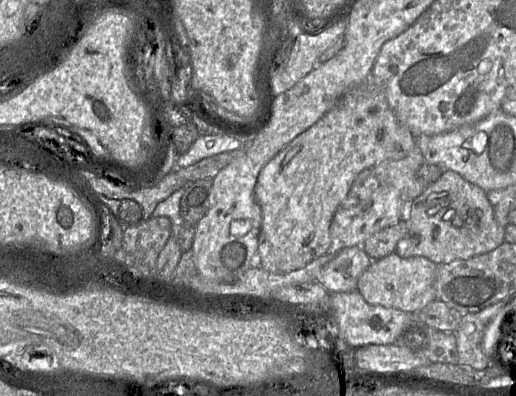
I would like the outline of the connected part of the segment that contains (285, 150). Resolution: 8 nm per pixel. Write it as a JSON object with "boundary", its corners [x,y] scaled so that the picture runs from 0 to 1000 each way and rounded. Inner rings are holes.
{"boundary":[[[721,197],[686,217],[671,230],[653,255],[649,268],[636,280],[620,303],[597,323],[593,331],[572,346],[560,364],[548,371],[533,394],[519,404],[506,429],[494,470],[494,503],[506,528],[508,566],[502,588],[500,636],[506,654],[506,677],[527,689],[556,689],[589,677],[603,659],[641,639],[643,604],[640,593],[640,566],[651,530],[671,508],[678,472],[690,444],[711,424],[750,404],[773,404],[787,396],[806,374],[806,348],[793,326],[783,321],[767,298],[752,265],[748,237],[738,215]]]}

